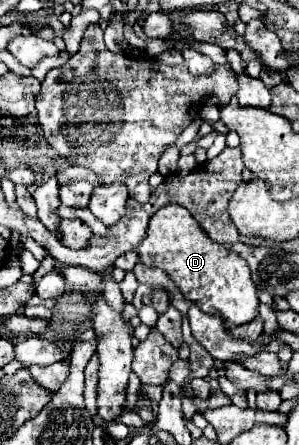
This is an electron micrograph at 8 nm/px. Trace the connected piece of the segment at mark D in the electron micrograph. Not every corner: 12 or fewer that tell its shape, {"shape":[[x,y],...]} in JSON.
{"shape":[[184,206],[150,218],[140,260],[226,328],[258,316],[246,260]]}

